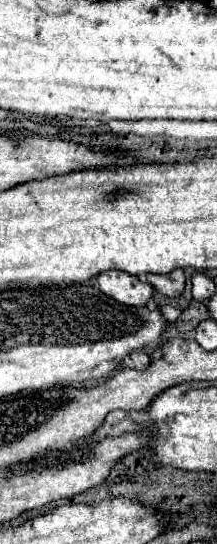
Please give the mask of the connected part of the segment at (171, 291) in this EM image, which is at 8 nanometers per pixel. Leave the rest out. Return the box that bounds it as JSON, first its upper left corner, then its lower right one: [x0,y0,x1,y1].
[147,269,185,297]

